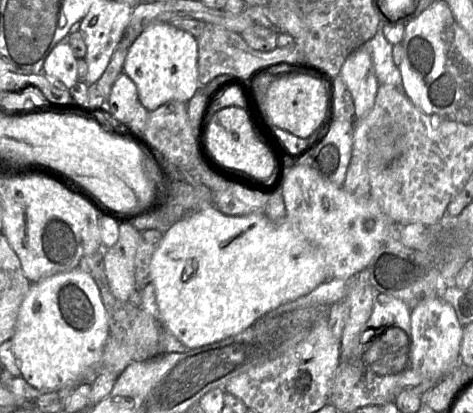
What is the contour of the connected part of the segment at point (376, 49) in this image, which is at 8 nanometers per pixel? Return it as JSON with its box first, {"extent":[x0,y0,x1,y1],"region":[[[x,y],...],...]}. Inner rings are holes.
{"extent":[366,19,402,89],"region":[[[379,19],[377,33],[366,42],[366,47],[371,54],[379,85],[393,85],[402,89],[401,73],[392,59],[393,45],[383,35],[383,26],[386,24]]]}

